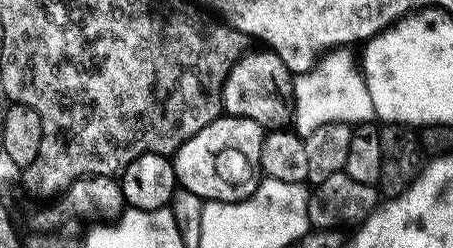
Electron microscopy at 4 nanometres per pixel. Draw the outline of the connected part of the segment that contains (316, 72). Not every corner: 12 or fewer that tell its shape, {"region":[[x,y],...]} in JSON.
{"region":[[347,48],[323,55],[295,81],[293,120],[375,118],[361,62]]}

